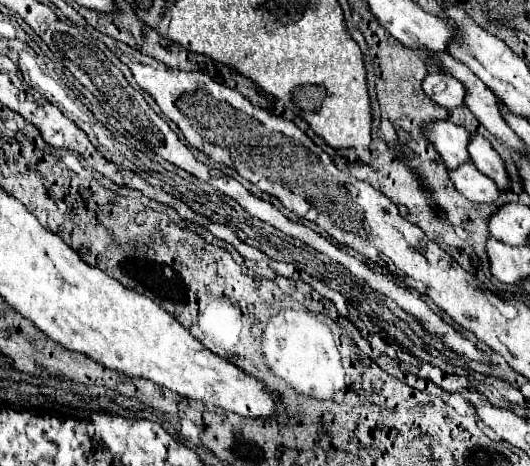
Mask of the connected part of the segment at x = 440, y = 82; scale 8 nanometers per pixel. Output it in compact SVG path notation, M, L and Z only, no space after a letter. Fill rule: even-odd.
M431 72L423 80L423 90L433 102L441 104L443 108L465 106L467 88L453 76L447 76L447 74L441 76L437 72Z

